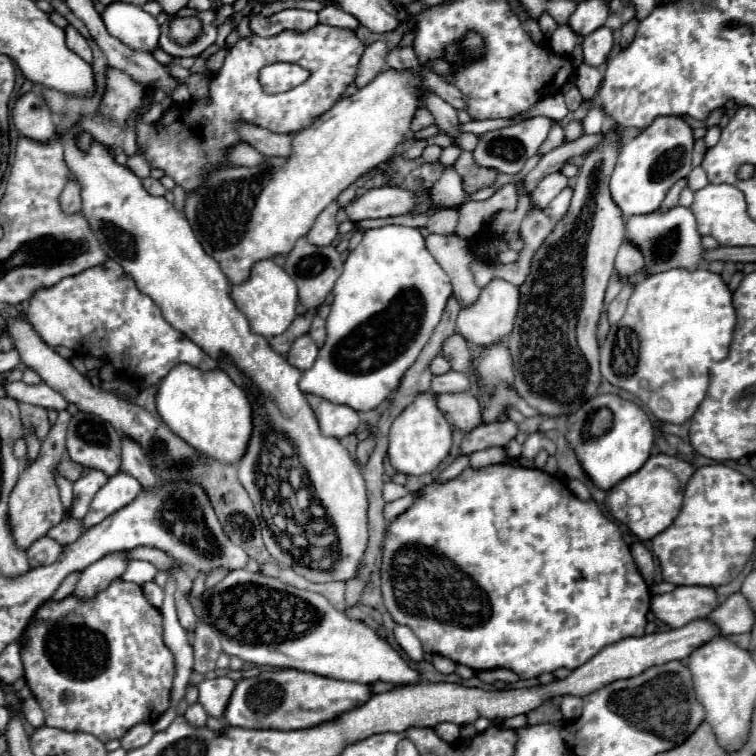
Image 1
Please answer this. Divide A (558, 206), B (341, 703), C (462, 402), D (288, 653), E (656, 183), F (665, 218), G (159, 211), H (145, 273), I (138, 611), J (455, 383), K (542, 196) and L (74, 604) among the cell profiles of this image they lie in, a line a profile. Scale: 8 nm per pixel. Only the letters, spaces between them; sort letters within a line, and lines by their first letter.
A
B
C
D
E
F
G H
I L
J
K

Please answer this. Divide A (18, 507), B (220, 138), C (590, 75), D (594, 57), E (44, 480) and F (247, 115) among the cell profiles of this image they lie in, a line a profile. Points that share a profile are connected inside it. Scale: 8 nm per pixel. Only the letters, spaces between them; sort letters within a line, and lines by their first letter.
A E
B F
C
D

